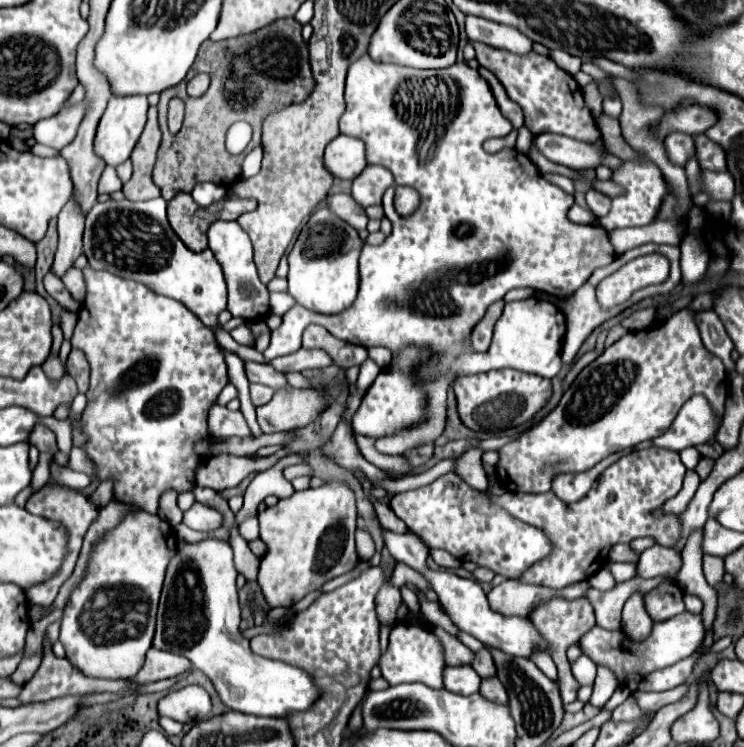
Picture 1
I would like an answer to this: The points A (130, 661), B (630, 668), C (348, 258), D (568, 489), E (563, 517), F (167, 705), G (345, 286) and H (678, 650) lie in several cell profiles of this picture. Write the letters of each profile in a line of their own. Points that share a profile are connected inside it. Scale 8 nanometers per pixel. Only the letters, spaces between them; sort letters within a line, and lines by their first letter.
A
B H
C G
D
E
F

